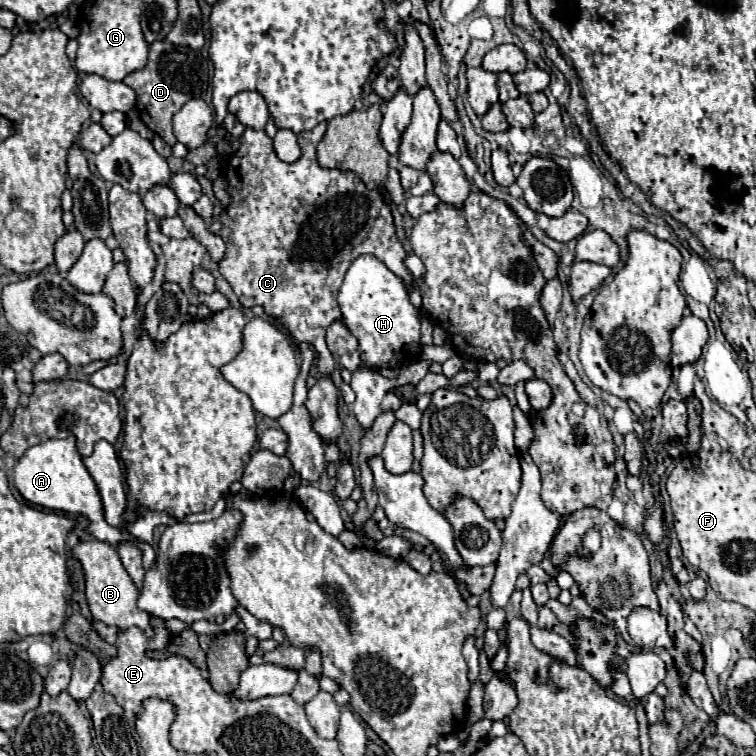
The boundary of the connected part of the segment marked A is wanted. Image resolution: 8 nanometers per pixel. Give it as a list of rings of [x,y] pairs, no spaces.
[[[74,438],[46,440],[38,446],[28,448],[26,454],[14,466],[14,484],[16,484],[18,492],[22,494],[22,498],[30,504],[36,504],[36,506],[42,506],[48,510],[56,510],[56,512],[86,516],[90,522],[90,530],[94,530],[90,534],[96,540],[116,544],[118,540],[132,538],[128,532],[122,532],[104,520],[102,498],[96,490],[96,482],[92,482],[92,476],[88,474],[86,466],[82,464]]]

